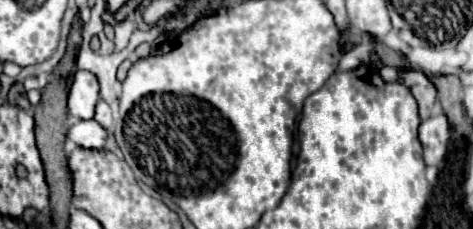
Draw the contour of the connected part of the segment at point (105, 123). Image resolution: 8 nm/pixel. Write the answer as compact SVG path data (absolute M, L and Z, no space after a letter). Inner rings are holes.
M98 101L94 119L96 119L104 129L110 129L112 123L114 123L114 119L112 119L112 107L110 107L108 103L104 103L104 101Z

